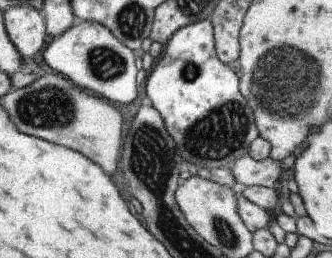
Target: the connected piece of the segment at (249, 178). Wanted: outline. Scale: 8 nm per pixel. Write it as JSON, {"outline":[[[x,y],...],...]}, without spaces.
{"outline":[[[249,155],[235,160],[231,167],[231,174],[238,188],[247,186],[261,186],[273,189],[273,185],[279,182],[279,176],[283,172],[280,161],[269,157],[265,160],[253,160]]]}

